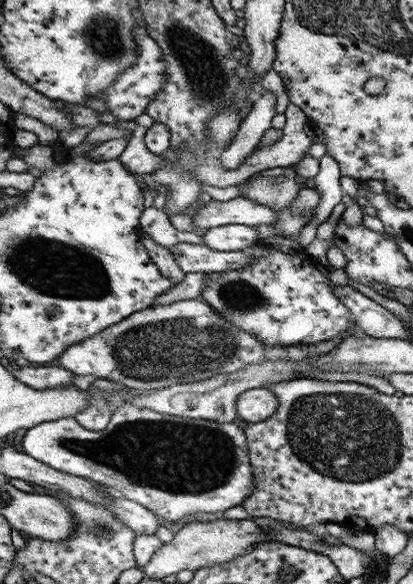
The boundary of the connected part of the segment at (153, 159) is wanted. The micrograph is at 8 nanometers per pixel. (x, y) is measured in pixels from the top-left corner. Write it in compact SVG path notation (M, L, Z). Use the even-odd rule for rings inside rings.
M139 124L132 127L134 135L129 139L129 145L118 159L133 174L151 174L158 168L165 166L172 154L155 154L152 153L145 144L145 133L147 128Z

